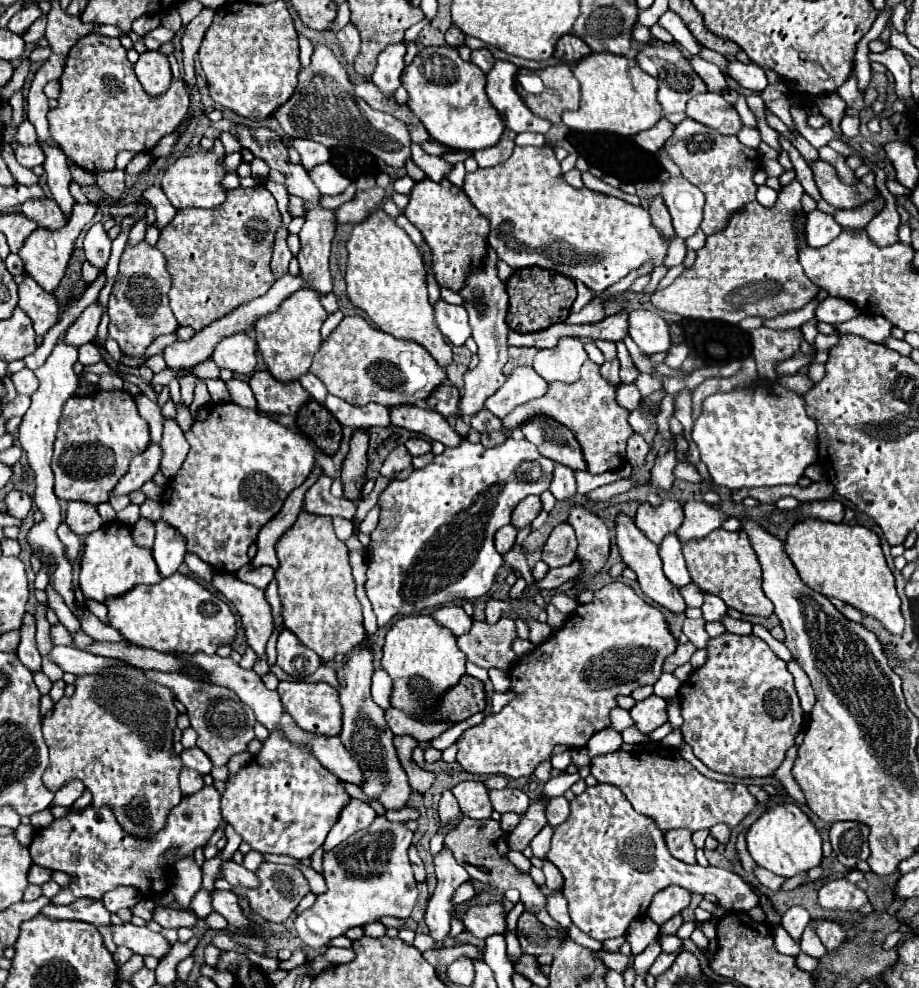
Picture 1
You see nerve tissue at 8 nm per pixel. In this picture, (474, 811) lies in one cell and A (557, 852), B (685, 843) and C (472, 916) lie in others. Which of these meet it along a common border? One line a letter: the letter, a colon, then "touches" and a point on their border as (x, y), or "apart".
A: apart
B: apart
C: apart

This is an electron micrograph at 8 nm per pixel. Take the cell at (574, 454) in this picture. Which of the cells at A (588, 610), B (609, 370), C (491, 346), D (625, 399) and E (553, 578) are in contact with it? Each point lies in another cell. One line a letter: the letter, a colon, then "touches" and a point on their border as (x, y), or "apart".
A: apart
B: apart
C: apart
D: apart
E: apart

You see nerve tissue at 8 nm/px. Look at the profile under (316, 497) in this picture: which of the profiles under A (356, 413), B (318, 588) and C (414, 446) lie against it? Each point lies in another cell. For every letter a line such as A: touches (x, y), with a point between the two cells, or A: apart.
A: apart
B: touches (316, 514)
C: apart

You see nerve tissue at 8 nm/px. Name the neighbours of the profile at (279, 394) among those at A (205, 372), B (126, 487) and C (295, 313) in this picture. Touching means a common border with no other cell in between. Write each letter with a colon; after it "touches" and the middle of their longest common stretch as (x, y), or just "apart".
A: apart
B: apart
C: touches (280, 380)

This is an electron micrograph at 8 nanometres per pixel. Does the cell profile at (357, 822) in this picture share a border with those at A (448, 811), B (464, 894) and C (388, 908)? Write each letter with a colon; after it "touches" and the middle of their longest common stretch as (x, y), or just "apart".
A: apart
B: apart
C: touches (351, 835)

